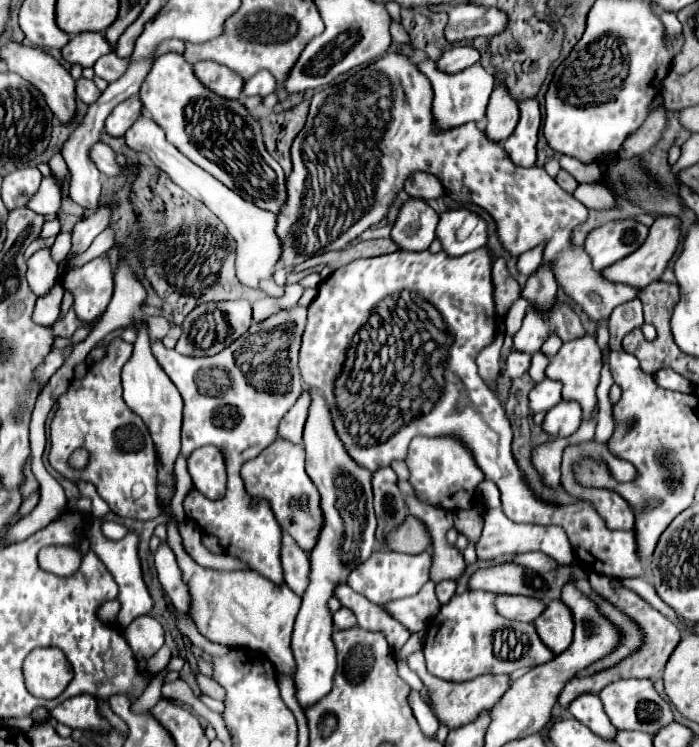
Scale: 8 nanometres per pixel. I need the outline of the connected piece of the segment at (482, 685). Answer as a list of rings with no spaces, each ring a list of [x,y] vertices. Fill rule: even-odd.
[[[416,651],[412,655],[408,655],[408,667],[422,679],[424,687],[426,687],[426,701],[430,705],[430,709],[434,711],[436,719],[446,725],[448,729],[456,729],[456,727],[462,727],[462,725],[468,725],[472,723],[480,711],[486,711],[490,709],[502,695],[504,691],[510,687],[510,681],[508,681],[508,675],[480,675],[472,681],[464,681],[464,683],[444,683],[432,675],[428,675],[428,671],[424,669],[424,657],[422,657],[422,651]]]

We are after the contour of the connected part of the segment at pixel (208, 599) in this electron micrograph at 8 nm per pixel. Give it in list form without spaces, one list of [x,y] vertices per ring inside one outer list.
[[[176,519],[168,525],[168,545],[174,551],[178,565],[184,573],[184,581],[192,593],[192,613],[198,631],[214,643],[222,645],[240,645],[262,651],[274,663],[276,671],[294,675],[294,659],[290,649],[290,635],[300,609],[300,597],[294,595],[284,583],[276,585],[266,577],[260,577],[256,571],[214,571],[200,567],[180,543],[176,535]]]

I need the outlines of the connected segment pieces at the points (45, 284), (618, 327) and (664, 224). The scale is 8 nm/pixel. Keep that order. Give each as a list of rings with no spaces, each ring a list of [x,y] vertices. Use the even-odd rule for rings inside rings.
[[[40,249],[28,259],[26,279],[28,279],[28,285],[34,295],[38,295],[38,297],[48,295],[48,291],[58,281],[58,263],[52,261],[50,249]]]
[[[638,299],[638,307],[628,308],[620,305],[612,311],[608,319],[608,331],[610,331],[610,349],[620,349],[620,341],[626,333],[630,333],[634,327],[640,327],[644,323],[643,307]],[[630,311],[630,313],[628,313]]]
[[[654,221],[654,225],[648,229],[648,239],[644,241],[644,245],[640,245],[632,255],[620,259],[620,263],[612,263],[612,267],[608,267],[608,271],[600,271],[600,275],[612,283],[624,283],[624,285],[630,285],[636,289],[646,287],[652,281],[660,279],[662,271],[668,267],[668,263],[676,255],[678,245],[680,245],[678,221]]]

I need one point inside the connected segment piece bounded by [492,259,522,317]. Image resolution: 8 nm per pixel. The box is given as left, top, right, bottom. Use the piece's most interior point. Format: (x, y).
(505, 290)

